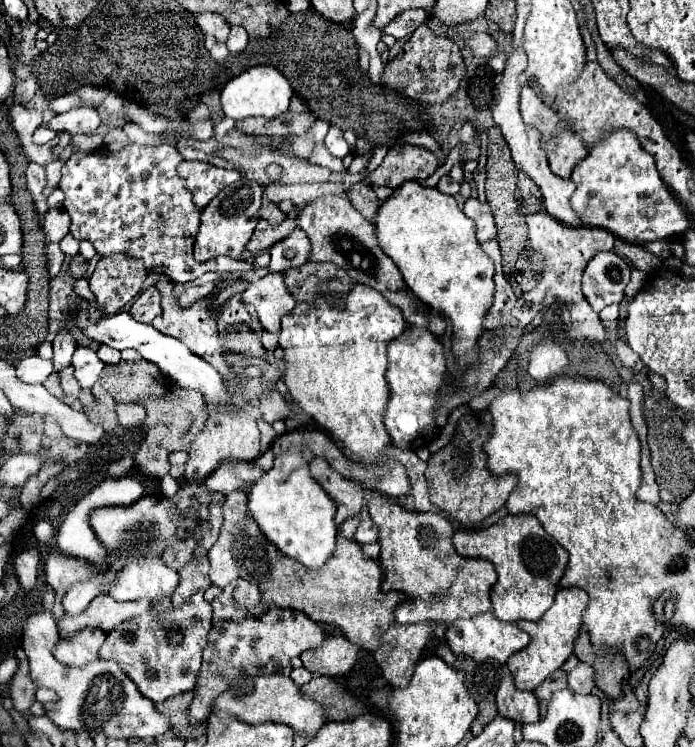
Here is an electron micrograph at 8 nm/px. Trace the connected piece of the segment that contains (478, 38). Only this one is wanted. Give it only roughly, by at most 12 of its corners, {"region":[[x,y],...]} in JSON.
{"region":[[486,32],[468,38],[472,56],[490,56],[496,42]]}

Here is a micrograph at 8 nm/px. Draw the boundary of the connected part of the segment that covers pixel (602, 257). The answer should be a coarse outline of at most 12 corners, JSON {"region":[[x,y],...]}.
{"region":[[596,252],[582,292],[600,314],[622,302],[630,266],[614,252]]}

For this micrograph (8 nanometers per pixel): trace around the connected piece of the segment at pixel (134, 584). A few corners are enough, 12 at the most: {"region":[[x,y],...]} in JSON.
{"region":[[160,556],[132,558],[118,572],[116,602],[156,600],[178,586]]}

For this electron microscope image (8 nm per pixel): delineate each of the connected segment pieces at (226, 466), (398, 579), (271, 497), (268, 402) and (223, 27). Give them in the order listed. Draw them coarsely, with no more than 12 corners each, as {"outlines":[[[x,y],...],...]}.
{"outlines":[[[226,460],[206,478],[208,492],[230,494],[256,482],[252,462]],[[368,494],[394,622],[492,610],[496,570],[456,554],[454,526]],[[300,446],[274,458],[248,508],[282,554],[320,568],[336,502]],[[276,390],[260,398],[262,420],[288,420],[290,406]],[[194,14],[204,34],[226,42],[230,24],[220,14]]]}

